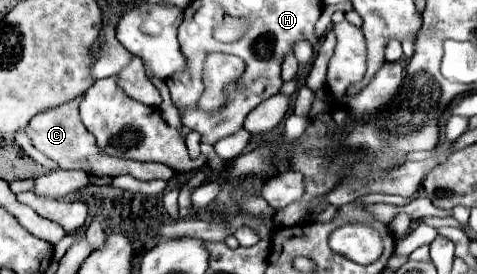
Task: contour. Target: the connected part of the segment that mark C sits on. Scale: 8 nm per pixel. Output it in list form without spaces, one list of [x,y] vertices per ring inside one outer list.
[[[76,97],[64,105],[58,105],[46,113],[36,115],[26,127],[26,135],[32,139],[32,145],[64,169],[90,167],[98,175],[110,175],[110,177],[132,175],[132,177],[142,179],[142,181],[152,179],[152,163],[138,163],[138,161],[130,161],[130,159],[122,159],[122,157],[108,157],[98,149],[96,139],[86,131],[86,127],[80,121],[80,115],[78,115],[80,101],[82,101],[82,97]]]

